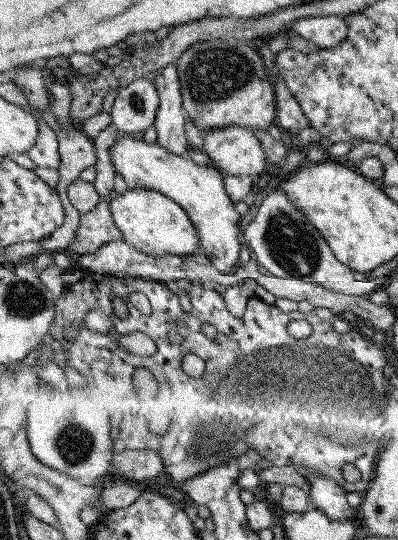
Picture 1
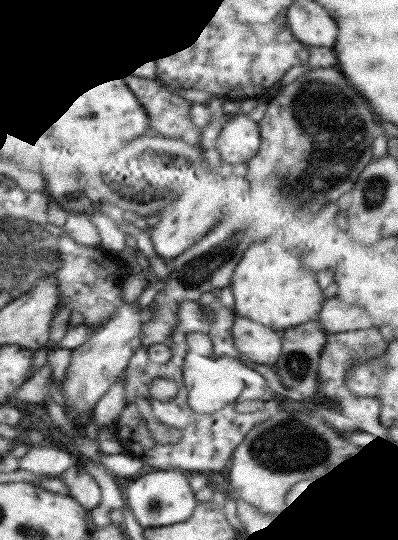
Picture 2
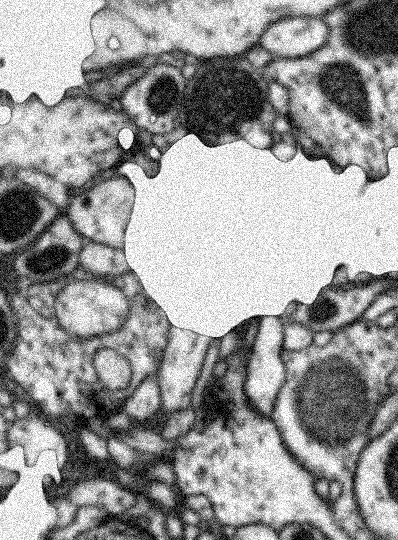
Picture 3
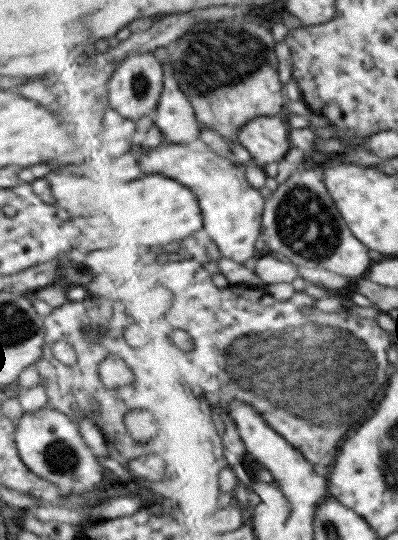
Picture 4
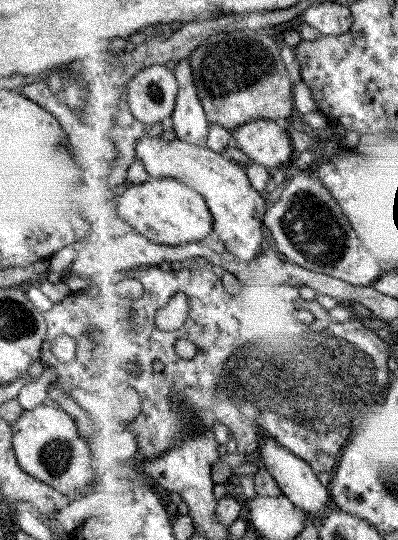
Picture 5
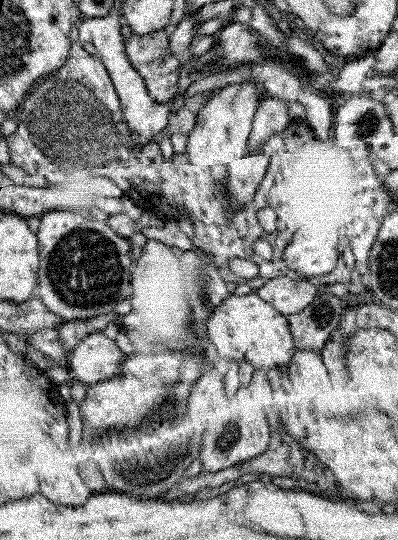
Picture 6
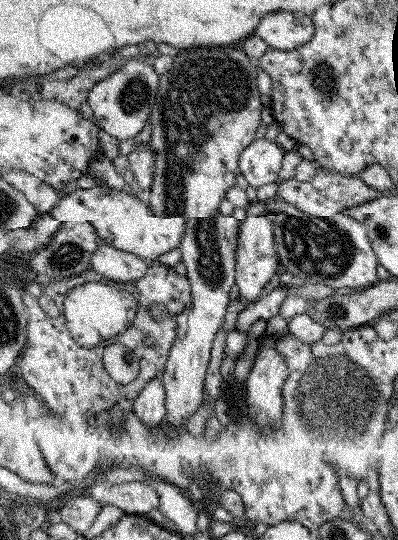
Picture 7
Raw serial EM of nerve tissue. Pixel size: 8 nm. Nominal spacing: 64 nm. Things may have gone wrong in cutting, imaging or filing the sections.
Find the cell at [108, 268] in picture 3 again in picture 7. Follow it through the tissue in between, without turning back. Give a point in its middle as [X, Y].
[115, 264]

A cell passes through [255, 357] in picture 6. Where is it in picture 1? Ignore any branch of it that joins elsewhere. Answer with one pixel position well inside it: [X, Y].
[151, 222]

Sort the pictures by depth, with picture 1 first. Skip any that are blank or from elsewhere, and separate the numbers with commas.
1, 5, 4, 6, 2, 7, 3

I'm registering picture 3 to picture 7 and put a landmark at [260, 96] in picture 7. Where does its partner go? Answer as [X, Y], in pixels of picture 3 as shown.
[274, 101]

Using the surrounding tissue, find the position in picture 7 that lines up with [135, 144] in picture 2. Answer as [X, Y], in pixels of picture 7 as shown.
[360, 230]

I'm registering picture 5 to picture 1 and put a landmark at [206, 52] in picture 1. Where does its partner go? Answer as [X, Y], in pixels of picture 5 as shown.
[223, 42]

